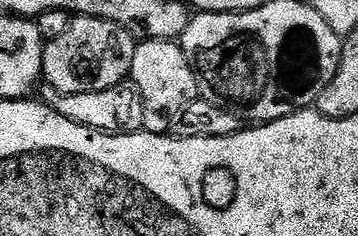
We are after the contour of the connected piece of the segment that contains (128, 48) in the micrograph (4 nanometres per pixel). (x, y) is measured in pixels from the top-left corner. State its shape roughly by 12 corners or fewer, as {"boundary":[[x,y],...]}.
{"boundary":[[77,16],[46,41],[43,80],[61,96],[131,75],[136,37]]}

